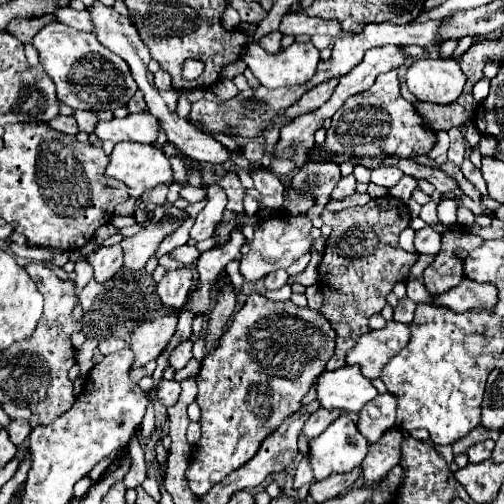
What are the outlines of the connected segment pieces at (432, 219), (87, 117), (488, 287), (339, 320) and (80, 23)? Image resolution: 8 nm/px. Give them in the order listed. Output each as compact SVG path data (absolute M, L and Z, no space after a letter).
M430 201L430 203L422 205L420 219L422 219L422 221L426 221L426 225L432 225L432 223L436 223L436 221L438 221L438 219L436 219L436 203L434 203L434 201Z
M74 111L74 119L80 127L80 131L86 131L86 133L92 133L94 131L94 125L100 121L100 119L106 119L108 115L106 113L90 113L90 111Z
M464 279L454 289L436 295L434 303L440 307L448 307L456 313L464 313L470 309L492 311L498 303L498 289L492 283L478 283L478 281Z
M390 195L372 199L362 207L344 209L340 213L322 211L320 217L332 227L318 267L318 283L324 291L324 307L320 313L338 333L336 353L326 365L328 371L334 371L346 365L346 353L354 349L358 337L370 331L368 317L382 311L386 305L386 295L392 291L396 281L408 279L408 269L416 263L418 255L406 253L402 247L398 247L398 235L408 227L410 215L406 207Z
M66 7L66 9L56 9L54 13L62 23L74 27L74 29L80 29L80 31L92 31L92 21L90 21L90 15L88 11L76 11L72 7Z

